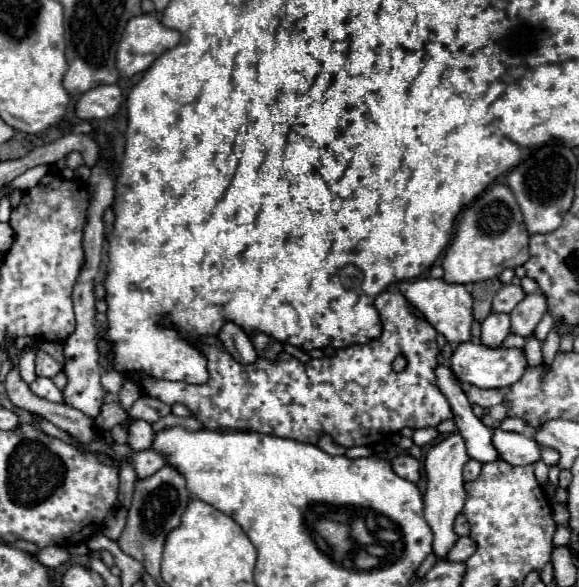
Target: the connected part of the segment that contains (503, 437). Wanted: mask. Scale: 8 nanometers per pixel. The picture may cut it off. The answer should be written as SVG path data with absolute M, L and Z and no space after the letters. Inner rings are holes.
M500 428L492 434L492 444L498 450L500 458L514 466L526 466L540 460L540 446L526 434L504 432Z

